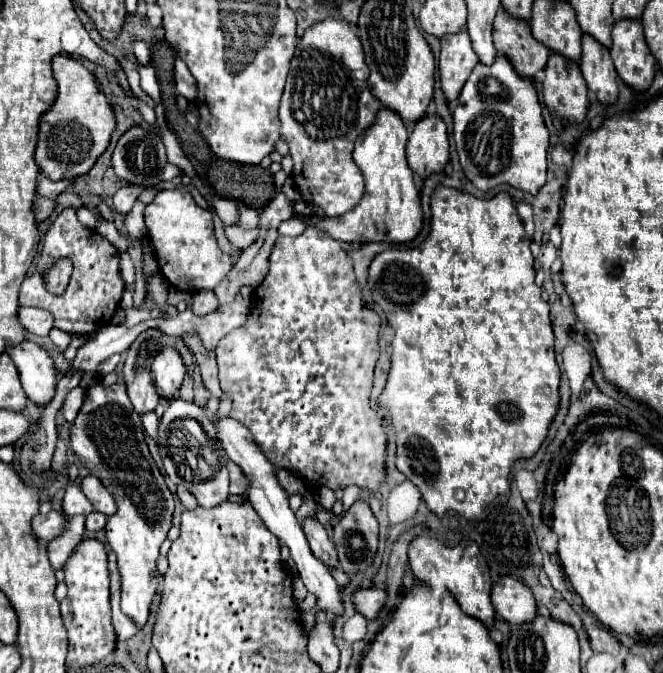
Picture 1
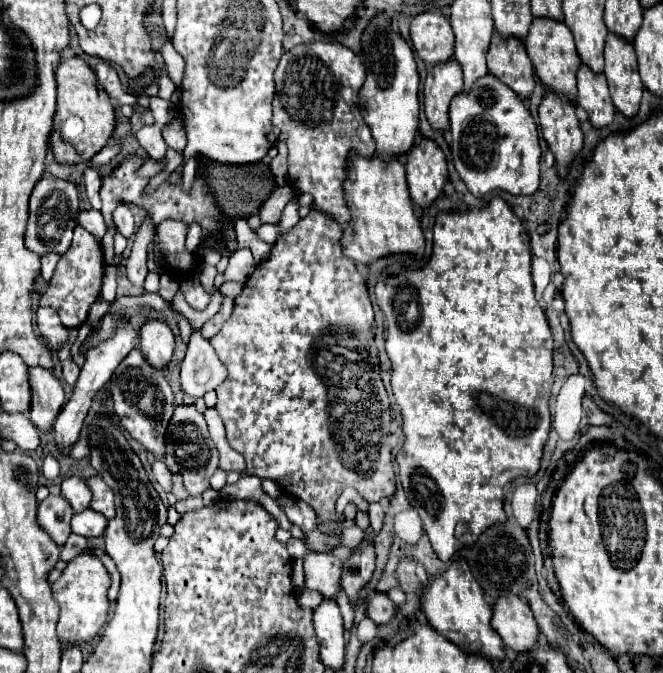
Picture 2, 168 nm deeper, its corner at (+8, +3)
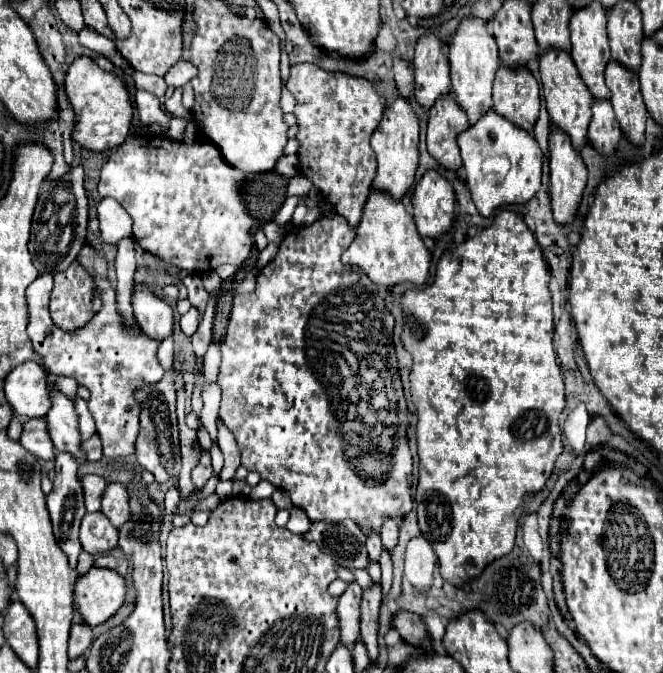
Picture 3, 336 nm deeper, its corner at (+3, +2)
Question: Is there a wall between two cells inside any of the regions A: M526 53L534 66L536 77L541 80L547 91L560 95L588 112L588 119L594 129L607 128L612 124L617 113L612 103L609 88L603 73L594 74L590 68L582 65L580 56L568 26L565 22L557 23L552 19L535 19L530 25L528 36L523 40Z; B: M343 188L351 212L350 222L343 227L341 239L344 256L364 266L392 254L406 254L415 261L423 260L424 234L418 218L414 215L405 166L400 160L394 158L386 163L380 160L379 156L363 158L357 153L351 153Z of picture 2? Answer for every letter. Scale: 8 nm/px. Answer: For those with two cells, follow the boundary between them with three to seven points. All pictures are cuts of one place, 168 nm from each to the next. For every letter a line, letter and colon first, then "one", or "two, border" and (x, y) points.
A: two, border (581, 64), (576, 72), (577, 103)
B: one

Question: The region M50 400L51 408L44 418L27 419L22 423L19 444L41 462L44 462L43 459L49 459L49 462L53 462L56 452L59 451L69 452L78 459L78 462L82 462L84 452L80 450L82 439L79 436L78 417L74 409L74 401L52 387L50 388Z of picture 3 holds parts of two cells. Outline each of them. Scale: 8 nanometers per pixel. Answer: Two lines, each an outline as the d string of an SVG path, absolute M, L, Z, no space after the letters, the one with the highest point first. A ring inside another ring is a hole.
M50 388L51 408L45 415L47 430L51 436L56 452L71 453L78 462L84 460L84 452L80 450L82 439L79 436L78 417L74 409L74 401L55 388Z
M45 418L25 420L22 423L19 444L41 462L44 462L43 459L49 459L49 462L53 462L55 458L56 449L54 449L51 436L47 430L47 421L45 421Z

